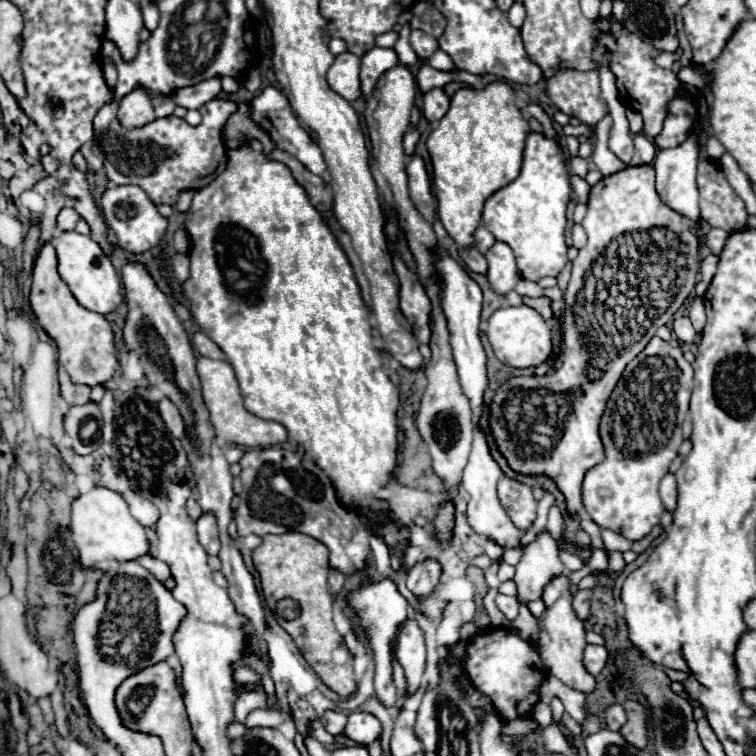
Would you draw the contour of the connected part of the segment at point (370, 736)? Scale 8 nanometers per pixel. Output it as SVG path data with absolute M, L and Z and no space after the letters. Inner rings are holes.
M351 712L345 736L357 744L371 744L381 734L381 722L369 712Z

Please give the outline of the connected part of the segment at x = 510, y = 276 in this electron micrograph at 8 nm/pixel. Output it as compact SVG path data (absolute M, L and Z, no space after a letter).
M495 242L485 252L485 258L489 262L487 280L491 282L493 290L497 294L507 294L509 290L513 290L521 276L519 276L515 256L513 256L511 248L505 242Z

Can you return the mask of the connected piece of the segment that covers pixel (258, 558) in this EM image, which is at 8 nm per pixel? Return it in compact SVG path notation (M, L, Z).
M285 532L285 534L271 534L263 538L263 544L253 550L253 564L261 578L261 590L265 596L265 604L275 610L275 604L281 598L293 598L301 606L301 616L297 622L288 622L279 616L277 621L281 628L293 638L297 648L301 650L303 658L311 664L317 676L327 684L333 692L341 698L347 698L355 692L357 684L353 680L353 664L347 660L345 664L333 662L333 652L343 644L343 636L337 632L333 624L333 600L327 588L327 546L311 536L303 536L301 532Z

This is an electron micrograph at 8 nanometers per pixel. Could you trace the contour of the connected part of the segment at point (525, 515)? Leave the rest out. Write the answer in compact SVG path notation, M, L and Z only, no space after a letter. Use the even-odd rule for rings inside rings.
M503 476L497 484L497 492L499 492L499 502L505 508L511 522L519 530L527 530L537 514L537 500L533 498L531 488L509 476Z

